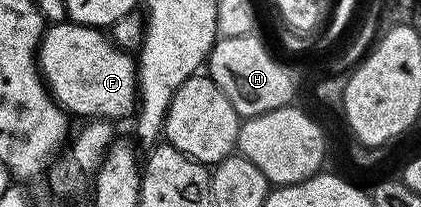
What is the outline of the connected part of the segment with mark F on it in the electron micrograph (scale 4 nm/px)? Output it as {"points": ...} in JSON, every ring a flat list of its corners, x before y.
{"points":[[69,22,49,25,42,33,42,43,38,45,38,67,42,70,42,78,51,96,62,107,62,111,71,117,119,122,135,111,138,103,138,65,135,57,119,48,101,28]]}

